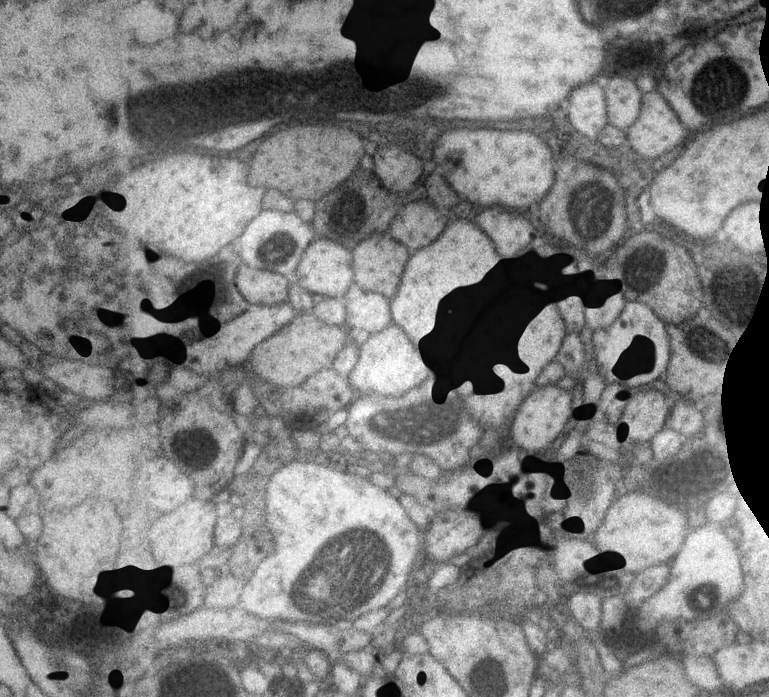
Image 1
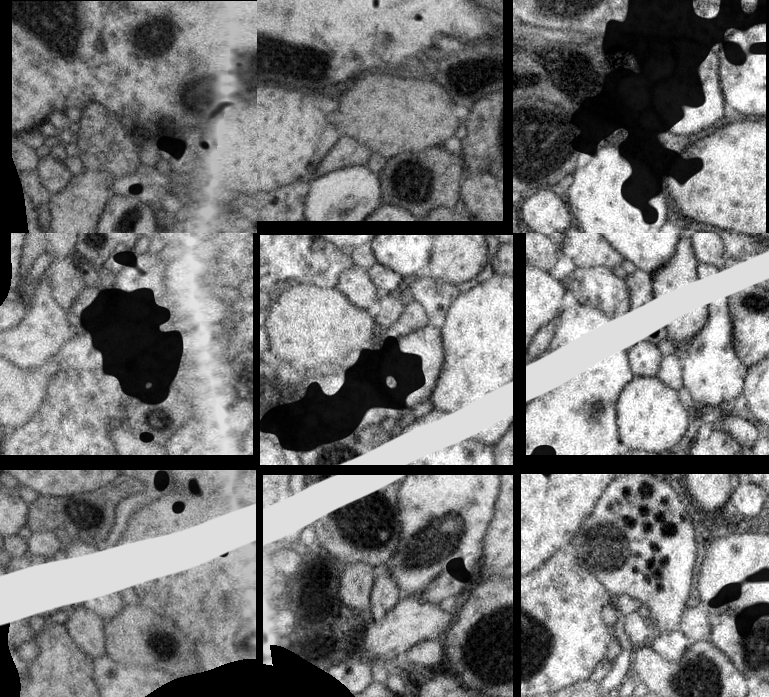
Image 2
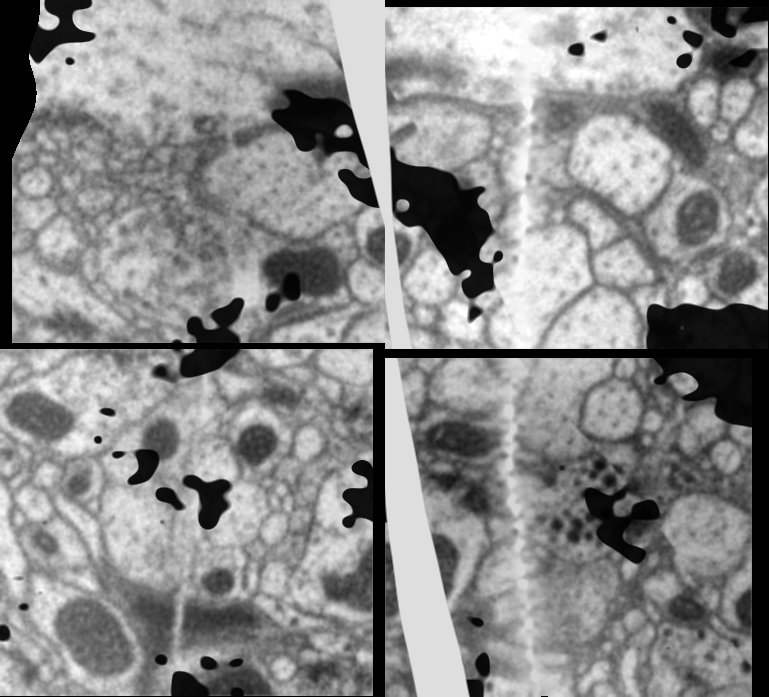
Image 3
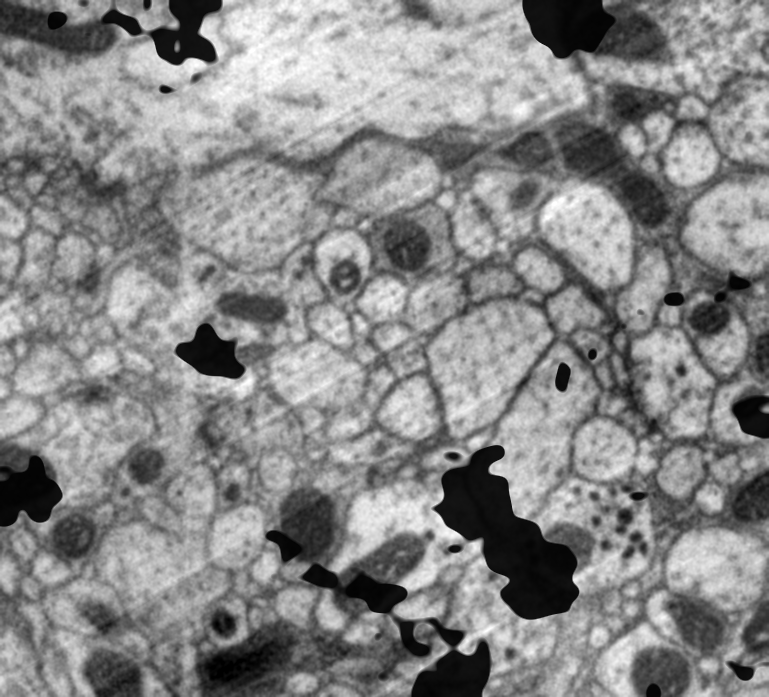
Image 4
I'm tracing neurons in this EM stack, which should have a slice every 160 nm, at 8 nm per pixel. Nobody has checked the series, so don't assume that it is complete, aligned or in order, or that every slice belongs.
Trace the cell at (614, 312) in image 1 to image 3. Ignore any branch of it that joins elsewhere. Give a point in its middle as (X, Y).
(692, 291)

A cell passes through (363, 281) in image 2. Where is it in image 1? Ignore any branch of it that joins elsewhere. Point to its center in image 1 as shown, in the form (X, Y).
(263, 287)

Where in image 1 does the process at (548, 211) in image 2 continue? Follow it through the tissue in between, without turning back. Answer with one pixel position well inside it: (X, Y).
(512, 235)

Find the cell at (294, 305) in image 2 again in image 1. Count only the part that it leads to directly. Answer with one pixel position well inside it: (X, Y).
(290, 357)

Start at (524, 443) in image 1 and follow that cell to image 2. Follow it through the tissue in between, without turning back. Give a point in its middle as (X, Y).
(652, 417)

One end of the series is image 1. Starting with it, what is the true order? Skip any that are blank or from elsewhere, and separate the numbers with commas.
1, 3, 4, 2

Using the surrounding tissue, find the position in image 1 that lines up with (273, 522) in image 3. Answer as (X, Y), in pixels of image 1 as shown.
(229, 530)

